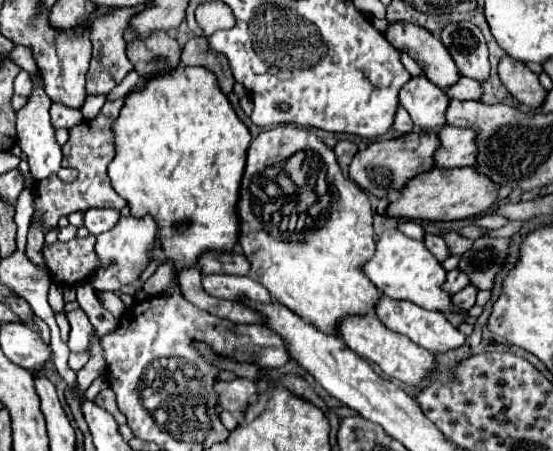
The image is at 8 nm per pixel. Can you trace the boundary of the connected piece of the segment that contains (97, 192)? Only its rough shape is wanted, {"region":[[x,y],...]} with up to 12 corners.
{"region":[[122,100],[70,128],[62,146],[70,184],[38,182],[36,214],[50,230],[88,208],[122,210],[110,184],[112,122]]}

